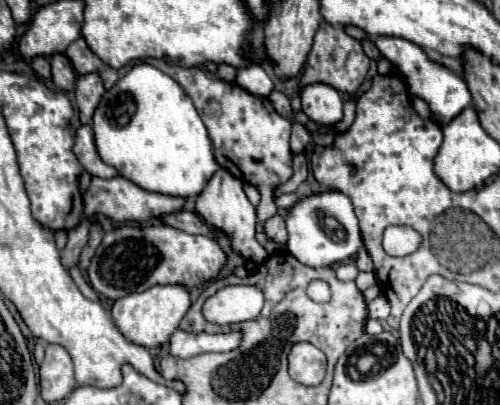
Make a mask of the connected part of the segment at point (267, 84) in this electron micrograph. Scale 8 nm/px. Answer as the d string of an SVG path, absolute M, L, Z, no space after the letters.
M251 65L251 67L239 69L237 83L251 95L259 95L259 97L267 97L273 91L273 81L261 65Z

